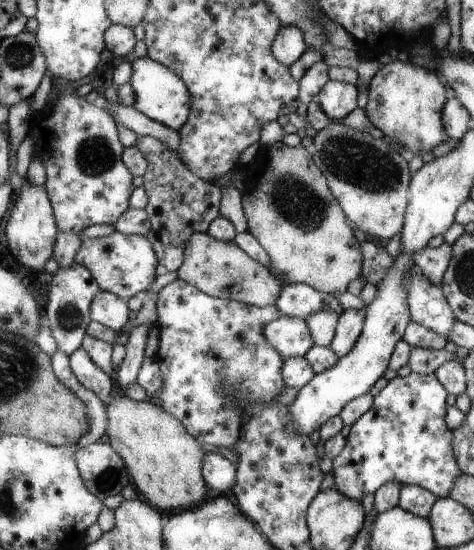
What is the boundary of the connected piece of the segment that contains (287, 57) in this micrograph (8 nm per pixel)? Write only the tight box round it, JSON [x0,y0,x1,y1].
[272,25,307,65]

